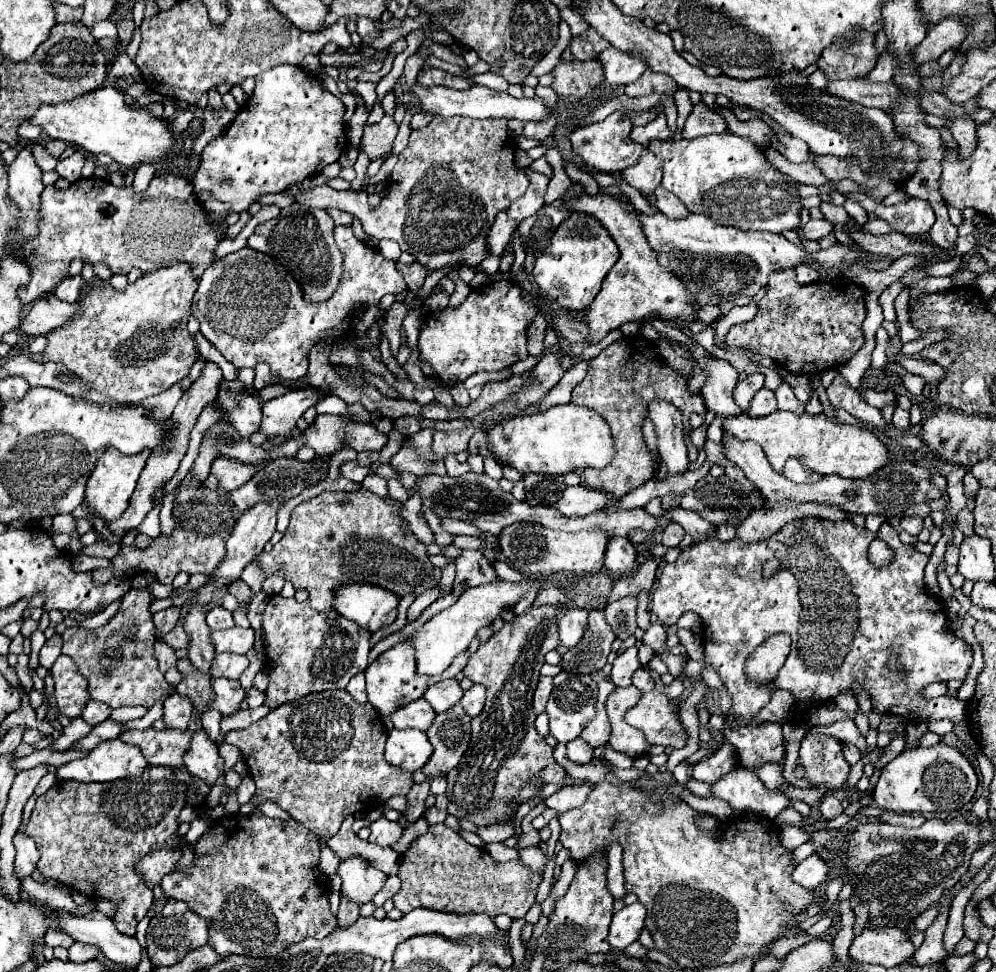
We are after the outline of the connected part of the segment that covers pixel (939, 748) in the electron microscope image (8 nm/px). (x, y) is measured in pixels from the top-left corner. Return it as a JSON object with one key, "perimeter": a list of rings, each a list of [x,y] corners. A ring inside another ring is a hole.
{"perimeter":[[[938,743],[928,749],[908,749],[890,761],[880,773],[872,799],[878,807],[896,813],[958,813],[974,797],[976,785],[978,777],[970,761],[956,747]]]}

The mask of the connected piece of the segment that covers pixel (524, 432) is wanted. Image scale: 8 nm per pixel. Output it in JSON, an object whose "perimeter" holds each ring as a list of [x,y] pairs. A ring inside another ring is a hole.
{"perimeter":[[[574,403],[554,405],[548,411],[520,415],[488,431],[488,447],[522,473],[568,473],[576,469],[604,469],[614,457],[608,423],[588,407]]]}

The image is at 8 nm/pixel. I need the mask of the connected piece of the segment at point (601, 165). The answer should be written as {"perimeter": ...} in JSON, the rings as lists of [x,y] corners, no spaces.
{"perimeter":[[[620,111],[608,115],[604,121],[600,123],[592,123],[588,127],[580,127],[576,129],[572,135],[570,135],[570,141],[572,141],[572,151],[582,157],[584,165],[600,171],[600,173],[616,173],[620,169],[626,169],[626,167],[632,167],[636,165],[636,161],[640,159],[644,147],[642,145],[636,145],[628,139],[630,135],[630,129],[632,129],[632,123],[630,119],[626,119]]]}

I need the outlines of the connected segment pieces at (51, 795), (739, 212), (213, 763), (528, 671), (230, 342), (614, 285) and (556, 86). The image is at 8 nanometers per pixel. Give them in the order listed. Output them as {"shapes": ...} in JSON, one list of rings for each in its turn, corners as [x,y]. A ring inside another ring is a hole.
{"shapes":[[[[148,765],[148,769],[140,775],[140,777],[134,777],[134,779],[116,779],[116,781],[108,781],[108,783],[78,783],[78,781],[60,781],[56,783],[52,789],[48,789],[44,795],[38,797],[36,801],[36,807],[30,815],[30,821],[24,829],[26,835],[30,835],[36,845],[38,845],[38,851],[40,851],[40,861],[38,861],[38,871],[44,875],[44,877],[50,877],[50,879],[56,879],[58,883],[70,887],[72,891],[80,891],[84,893],[88,899],[104,899],[104,901],[110,901],[116,905],[116,923],[120,925],[120,933],[124,935],[134,935],[136,933],[136,925],[140,923],[140,919],[148,913],[148,909],[152,907],[154,903],[154,897],[152,897],[152,889],[148,889],[142,881],[140,881],[140,875],[136,875],[134,871],[134,863],[144,857],[150,849],[154,847],[170,847],[170,849],[176,849],[176,843],[174,843],[174,833],[178,829],[178,813],[182,811],[182,807],[186,805],[186,793],[188,793],[188,787],[182,783],[182,781],[176,781],[176,771],[172,767],[162,767],[162,765]],[[128,801],[138,801],[142,803],[142,807],[128,807]]],[[[732,133],[726,135],[706,135],[696,139],[672,139],[672,141],[652,141],[648,145],[650,153],[656,153],[656,157],[662,159],[664,177],[662,187],[672,191],[692,213],[704,213],[718,225],[732,225],[738,229],[748,231],[770,231],[770,233],[782,233],[784,229],[796,229],[800,219],[800,195],[790,187],[782,175],[764,159],[762,149],[758,149],[750,139],[738,137]]],[[[204,729],[194,731],[190,751],[184,755],[184,765],[208,787],[214,787],[216,781],[224,775],[224,759],[218,755],[216,743],[208,739]]],[[[608,571],[582,575],[570,593],[568,603],[532,607],[522,617],[512,623],[504,623],[502,631],[492,635],[486,643],[470,655],[464,667],[464,677],[486,687],[488,697],[480,717],[472,719],[472,741],[468,743],[468,753],[460,759],[460,765],[446,775],[448,779],[448,813],[456,819],[468,819],[474,825],[492,825],[506,821],[508,801],[524,803],[538,793],[532,785],[532,777],[554,763],[552,747],[538,735],[534,721],[536,713],[532,709],[532,693],[538,685],[540,667],[544,665],[544,655],[560,645],[554,615],[560,607],[588,607],[596,597],[606,597],[612,589],[612,579]]],[[[336,227],[334,239],[338,249],[344,253],[344,265],[338,289],[332,293],[328,301],[322,303],[304,301],[304,291],[300,289],[300,283],[292,277],[292,273],[288,273],[288,269],[284,269],[276,259],[272,259],[266,253],[244,247],[236,253],[230,253],[214,261],[200,277],[198,291],[192,299],[192,315],[200,321],[200,333],[238,369],[240,367],[254,369],[258,363],[266,363],[272,371],[272,377],[276,379],[290,379],[290,381],[302,379],[308,373],[310,349],[320,341],[322,333],[338,329],[346,321],[350,309],[356,303],[376,305],[388,293],[400,295],[406,291],[406,283],[402,279],[402,273],[396,269],[396,263],[384,259],[380,251],[366,245],[364,241],[358,241],[352,233],[352,227]]],[[[582,189],[576,193],[576,197],[566,199],[564,205],[570,213],[586,213],[596,217],[602,223],[602,227],[606,227],[606,231],[620,249],[620,259],[610,269],[608,277],[602,281],[602,289],[592,301],[586,315],[590,327],[590,337],[588,337],[590,343],[604,339],[612,329],[618,329],[622,323],[628,321],[642,323],[648,317],[658,317],[668,321],[698,319],[700,307],[692,301],[692,293],[688,293],[688,289],[684,289],[684,283],[678,277],[672,277],[668,269],[660,269],[660,263],[656,261],[656,253],[652,253],[652,247],[644,237],[644,229],[640,229],[640,213],[632,207],[630,201],[614,197],[604,191],[590,195],[586,189]]],[[[598,57],[590,61],[560,59],[550,75],[554,75],[552,89],[560,101],[582,101],[604,81],[604,67]]]]}

